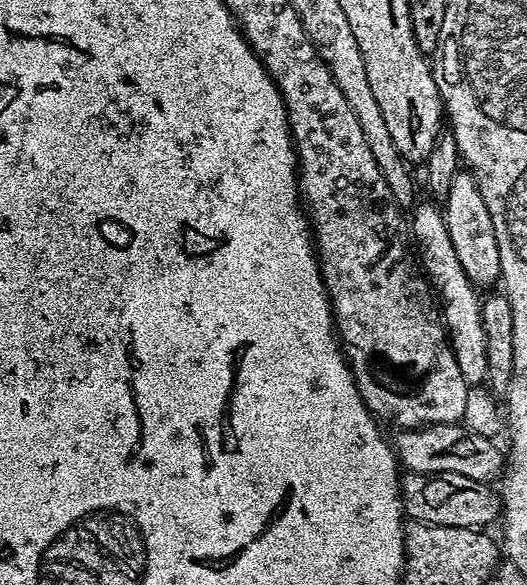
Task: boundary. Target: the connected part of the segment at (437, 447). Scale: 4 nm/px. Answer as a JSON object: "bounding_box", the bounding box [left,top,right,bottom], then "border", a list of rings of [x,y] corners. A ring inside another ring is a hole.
{"bounding_box":[395,423,502,484],"border":[[[434,423],[431,427],[401,429],[396,434],[395,454],[397,462],[406,472],[414,475],[459,473],[463,477],[471,477],[471,481],[487,484],[492,484],[502,474],[502,448],[500,451],[492,438],[471,432],[464,425]],[[493,478],[495,479],[493,480]]]}

